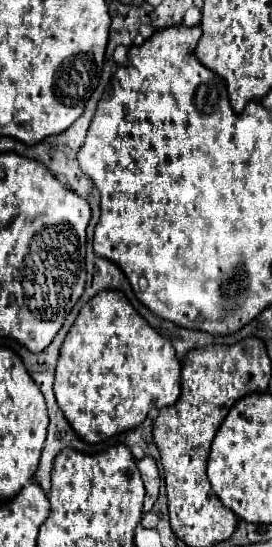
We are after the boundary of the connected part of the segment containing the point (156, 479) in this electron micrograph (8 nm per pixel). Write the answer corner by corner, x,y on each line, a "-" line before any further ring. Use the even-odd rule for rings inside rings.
144,457
138,461
138,469
142,473
142,481
146,487
146,499
144,499
144,513
148,513
152,509
152,505
158,499
158,489
160,489
160,475
158,475
158,467
156,461
152,457

